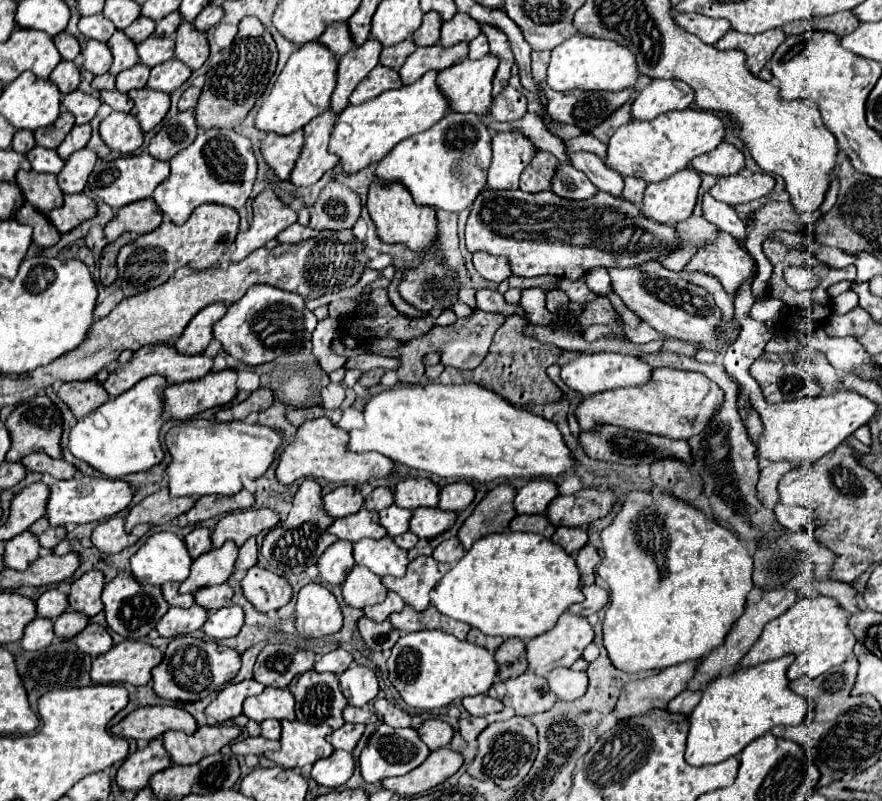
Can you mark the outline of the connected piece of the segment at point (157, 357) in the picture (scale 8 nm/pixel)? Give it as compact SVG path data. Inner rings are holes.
M153 344L153 346L143 346L139 348L137 352L133 352L133 358L119 366L115 372L109 372L107 380L103 382L103 388L107 390L109 396L119 396L123 394L125 390L129 390L131 386L135 386L139 380L143 380L145 376L151 376L151 374L159 374L167 380L167 384L181 384L181 382L189 382L189 380L199 380L203 378L205 374L211 372L211 364L213 364L213 358L205 356L205 354L195 354L195 356L183 356L179 354L173 346L163 346L163 344Z

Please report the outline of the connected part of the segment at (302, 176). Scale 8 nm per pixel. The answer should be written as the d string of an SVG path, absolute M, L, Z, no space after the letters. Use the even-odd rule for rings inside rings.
M327 110L319 118L311 120L305 132L305 144L301 148L301 156L295 162L289 182L295 186L311 186L315 184L327 170L331 170L339 160L327 152L327 140L333 128L337 114Z

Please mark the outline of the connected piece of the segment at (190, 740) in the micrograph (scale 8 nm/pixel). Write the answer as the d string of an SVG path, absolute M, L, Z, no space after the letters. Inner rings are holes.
M203 726L195 734L185 732L165 732L163 744L171 754L173 764L197 764L205 756L217 754L223 746L231 744L243 734L237 726Z

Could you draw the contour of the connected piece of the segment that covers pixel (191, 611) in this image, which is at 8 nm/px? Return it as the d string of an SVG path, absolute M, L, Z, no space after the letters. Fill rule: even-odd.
M193 604L187 610L169 608L169 612L159 620L155 630L159 632L159 636L165 636L165 638L175 638L179 634L193 634L205 624L207 616L209 616L209 610L199 604Z

